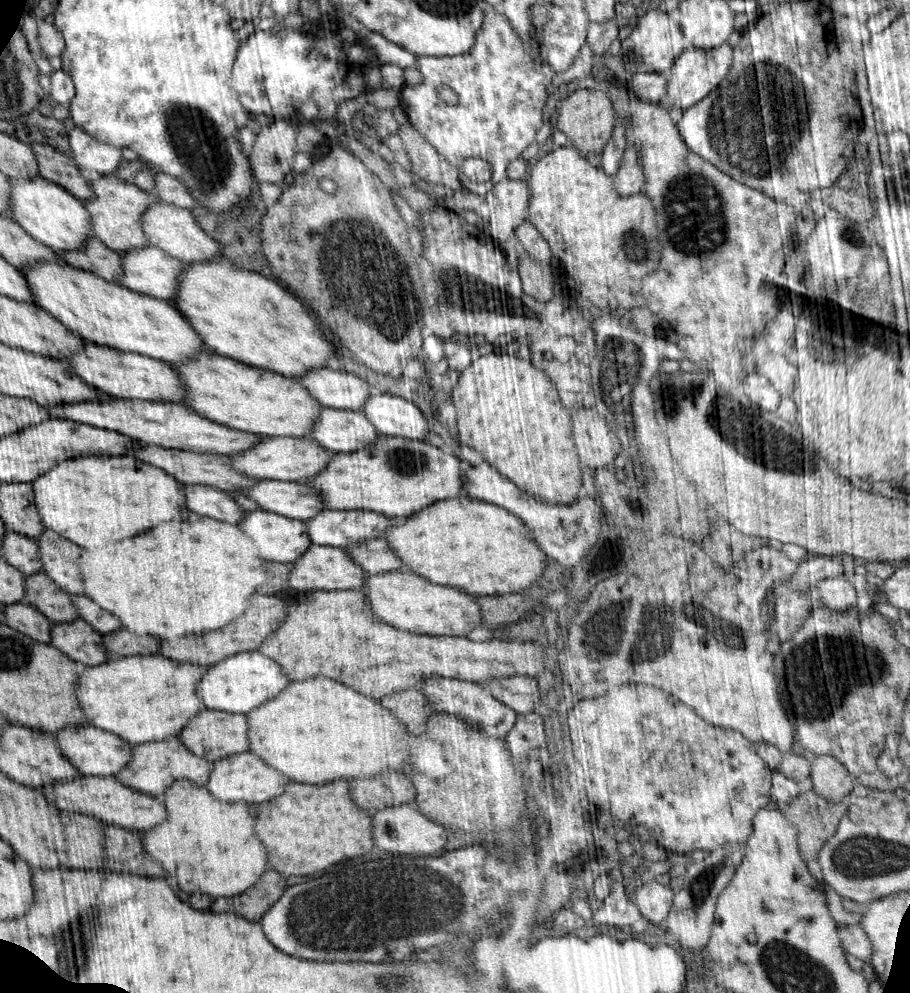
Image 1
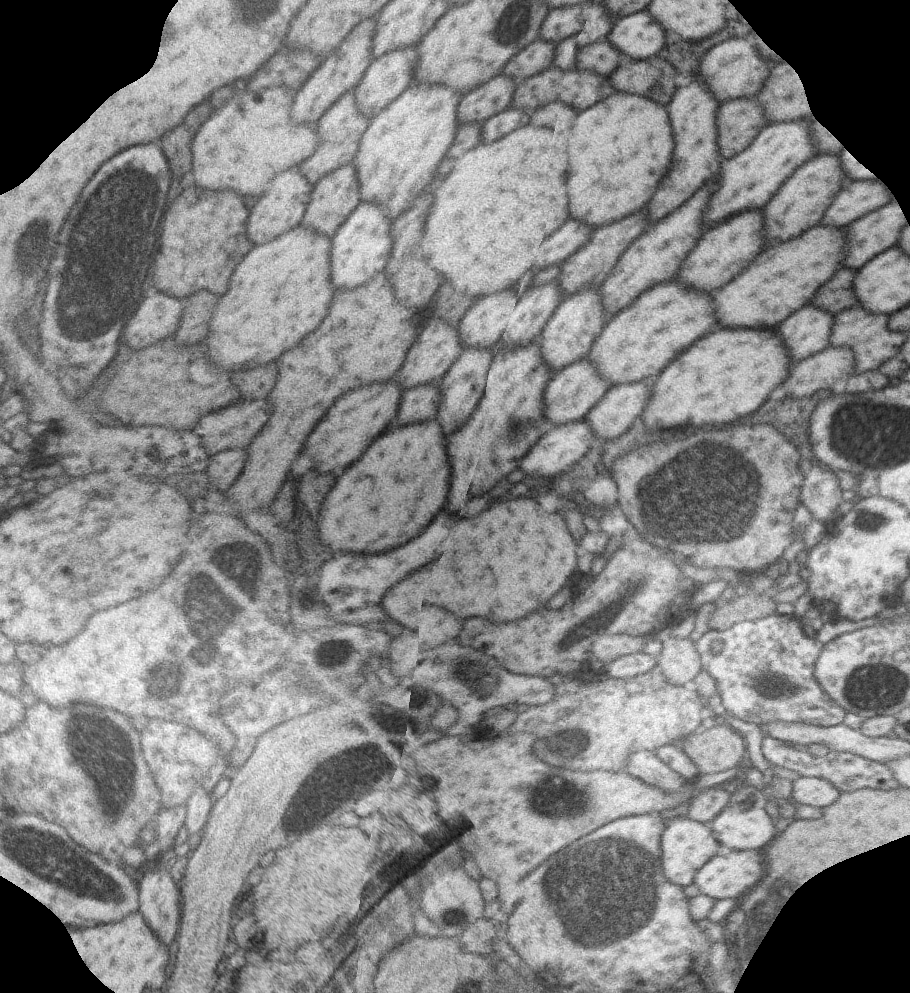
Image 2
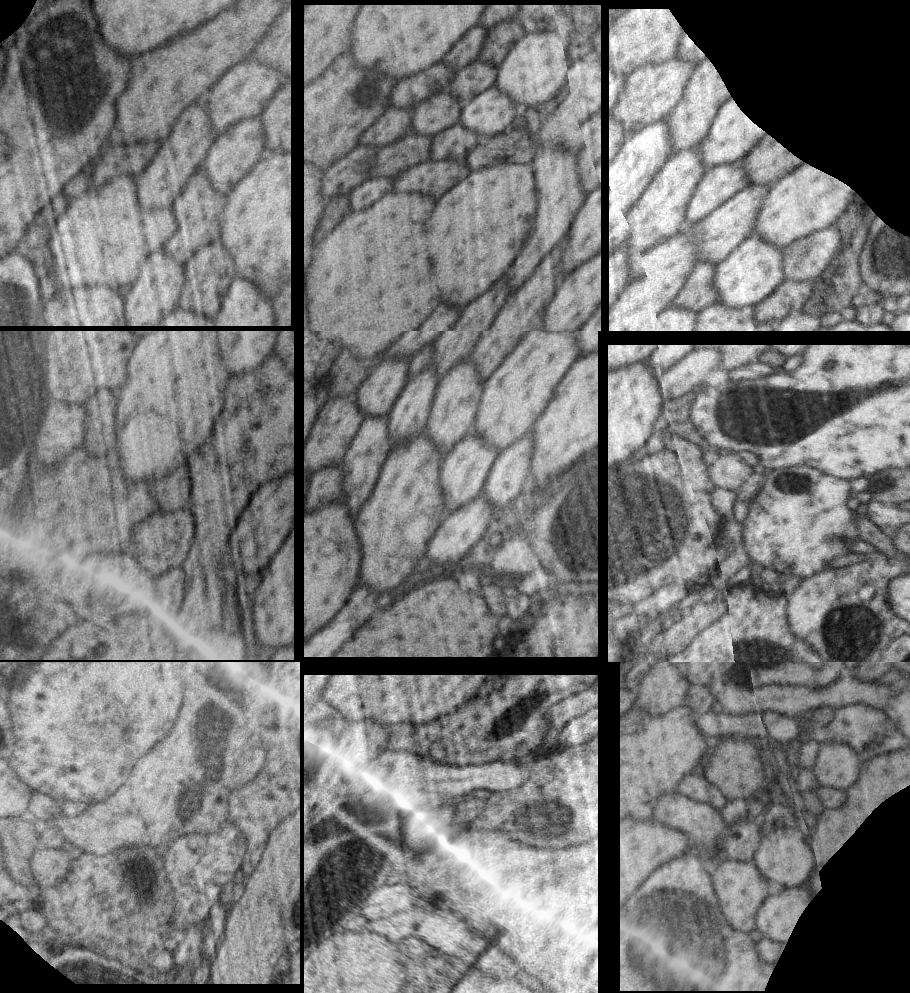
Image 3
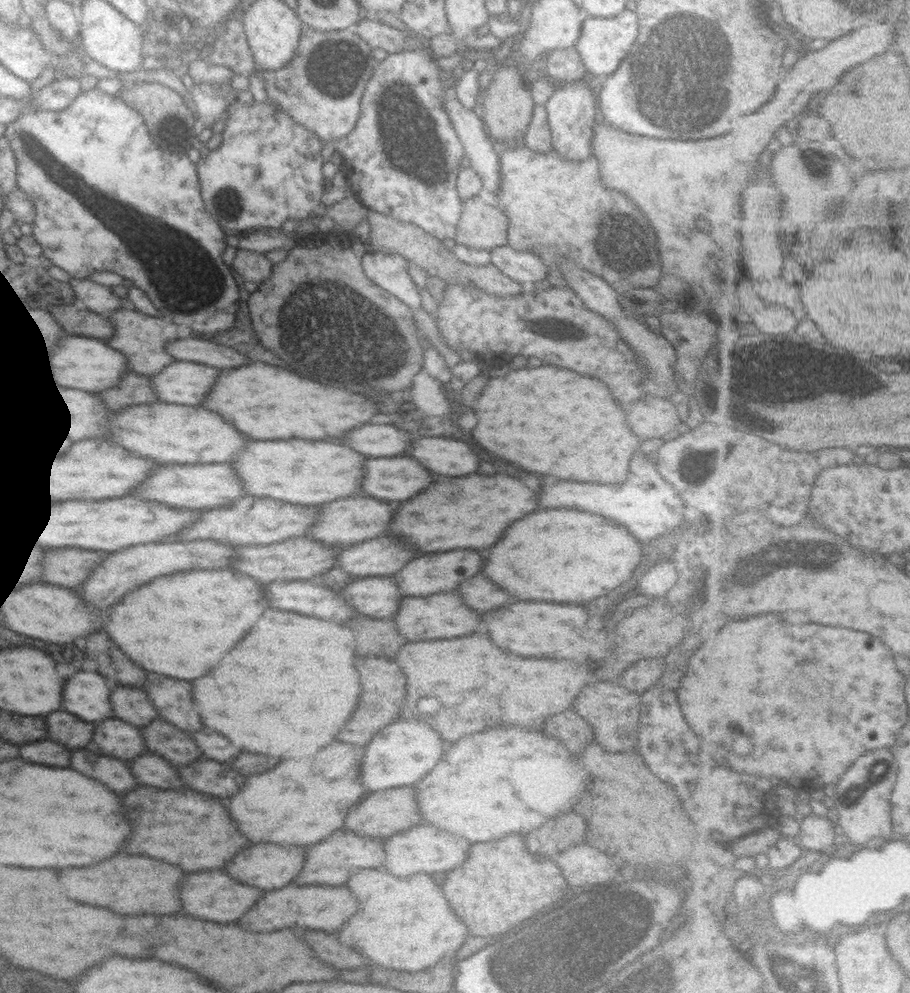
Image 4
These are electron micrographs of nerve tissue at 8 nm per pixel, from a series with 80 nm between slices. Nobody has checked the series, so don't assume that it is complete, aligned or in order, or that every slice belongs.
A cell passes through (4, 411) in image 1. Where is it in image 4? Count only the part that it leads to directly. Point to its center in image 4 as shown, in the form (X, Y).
(68, 569)

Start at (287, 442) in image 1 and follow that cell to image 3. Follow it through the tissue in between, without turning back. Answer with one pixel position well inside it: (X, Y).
(452, 413)

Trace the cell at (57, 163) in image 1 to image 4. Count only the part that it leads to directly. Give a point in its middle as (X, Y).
(77, 323)

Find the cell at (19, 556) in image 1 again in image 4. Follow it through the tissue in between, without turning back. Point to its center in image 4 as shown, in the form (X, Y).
(130, 704)

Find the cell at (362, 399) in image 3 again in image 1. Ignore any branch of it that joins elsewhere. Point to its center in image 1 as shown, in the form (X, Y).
(282, 541)

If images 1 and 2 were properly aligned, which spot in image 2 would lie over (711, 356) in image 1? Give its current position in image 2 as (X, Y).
(436, 751)

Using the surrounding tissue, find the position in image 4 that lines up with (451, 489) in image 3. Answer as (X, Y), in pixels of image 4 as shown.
(403, 482)

